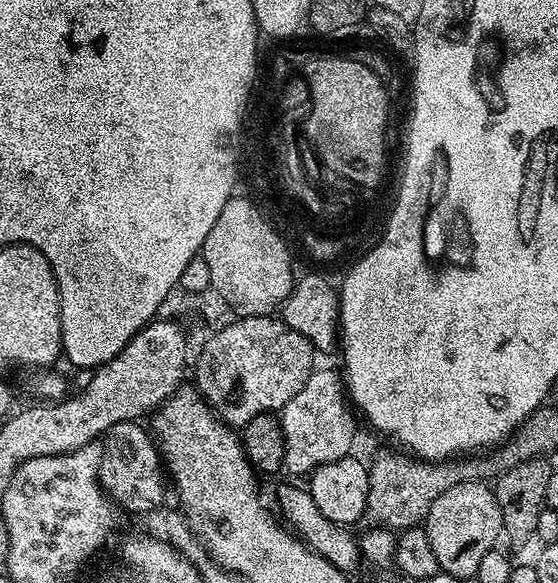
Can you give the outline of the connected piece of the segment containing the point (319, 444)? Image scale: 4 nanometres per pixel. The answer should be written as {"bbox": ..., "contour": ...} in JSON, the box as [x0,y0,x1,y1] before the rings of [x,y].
{"bbox":[280,368,357,476],"contour":[[[327,368],[314,369],[307,384],[280,411],[284,433],[284,469],[307,476],[323,463],[348,457],[354,450],[357,424],[342,375]]]}

